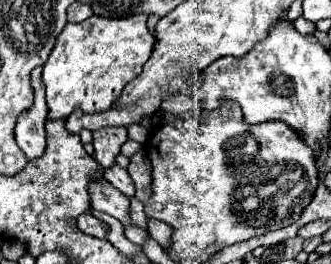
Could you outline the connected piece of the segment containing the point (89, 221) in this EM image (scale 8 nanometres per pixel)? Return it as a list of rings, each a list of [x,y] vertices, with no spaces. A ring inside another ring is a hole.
[[[83,213],[81,217],[77,217],[75,225],[79,227],[79,231],[93,235],[93,237],[105,237],[105,233],[107,233],[107,229],[103,229],[103,223],[89,213]]]

